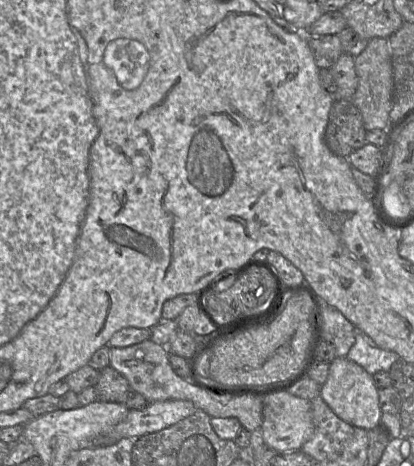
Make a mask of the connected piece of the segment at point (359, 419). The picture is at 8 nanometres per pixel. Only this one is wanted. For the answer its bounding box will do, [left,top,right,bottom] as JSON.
[320,357,382,430]

